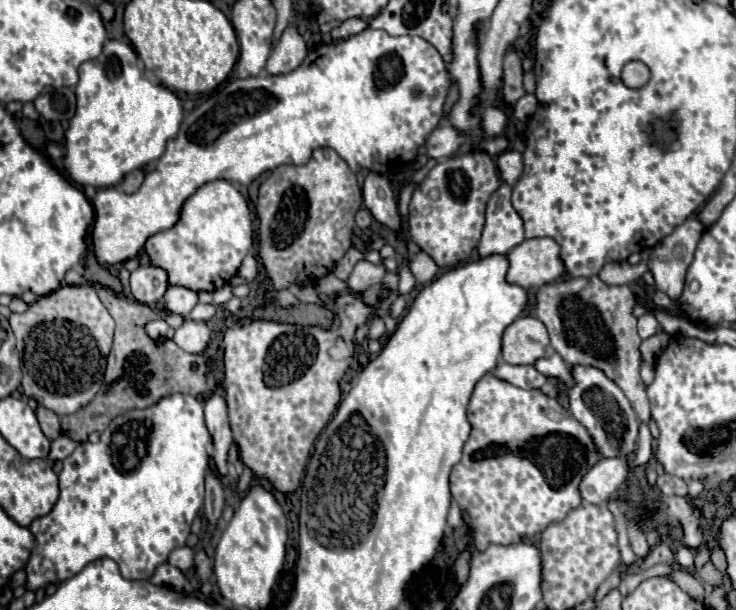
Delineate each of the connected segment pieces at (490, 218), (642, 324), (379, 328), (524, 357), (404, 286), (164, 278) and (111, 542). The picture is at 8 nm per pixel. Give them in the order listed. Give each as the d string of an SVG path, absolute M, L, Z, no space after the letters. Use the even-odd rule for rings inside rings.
M502 183L490 197L486 209L486 223L478 243L480 257L506 255L512 247L524 241L524 225L510 201L512 187Z
M646 313L646 315L638 317L638 335L640 335L640 339L652 337L656 331L658 331L658 321L656 321L654 315Z
M381 317L371 319L368 323L368 326L368 339L379 339L381 335L386 333L385 322Z
M520 317L502 335L502 359L510 365L534 365L546 355L548 331L536 317Z
M402 265L400 267L400 287L398 287L398 291L396 293L402 293L402 295L406 295L406 293L410 293L412 289L414 289L414 277L412 277L412 273L410 273L410 267L408 265Z
M138 267L130 273L130 291L136 301L156 305L168 289L168 275L160 267Z
M172 395L172 397L164 397L160 399L156 405L148 407L148 409L134 409L134 411L128 411L120 417L116 417L114 421L110 421L110 425L106 427L106 431L100 435L100 441L98 443L90 443L90 441L84 441L80 443L74 453L70 457L66 457L62 461L62 471L60 471L60 497L56 501L56 505L52 507L52 511L44 517L38 517L36 521L30 523L30 531L36 539L36 547L32 549L32 555L30 555L30 561L26 565L26 589L30 591L36 591L36 589L42 589L50 583L60 583L60 581L66 581L68 577L76 575L80 569L84 569L84 565L96 561L96 557L112 557L120 571L122 571L122 577L124 579L134 579L134 581L144 581L144 579L150 579L156 571L158 565L166 563L168 555L172 549L180 547L186 543L186 537L190 533L190 525L196 517L196 513L200 511L202 507L202 499L204 499L204 473L210 465L210 457L206 453L206 445L210 443L210 433L204 425L204 405L198 397L192 397L192 395Z

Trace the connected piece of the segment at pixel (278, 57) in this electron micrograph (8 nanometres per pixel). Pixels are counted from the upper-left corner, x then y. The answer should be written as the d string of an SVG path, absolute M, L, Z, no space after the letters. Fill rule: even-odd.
M286 27L280 41L274 45L274 49L268 57L266 71L272 73L272 75L288 73L304 61L306 53L308 53L308 49L306 49L306 43L304 43L302 35L294 27Z

